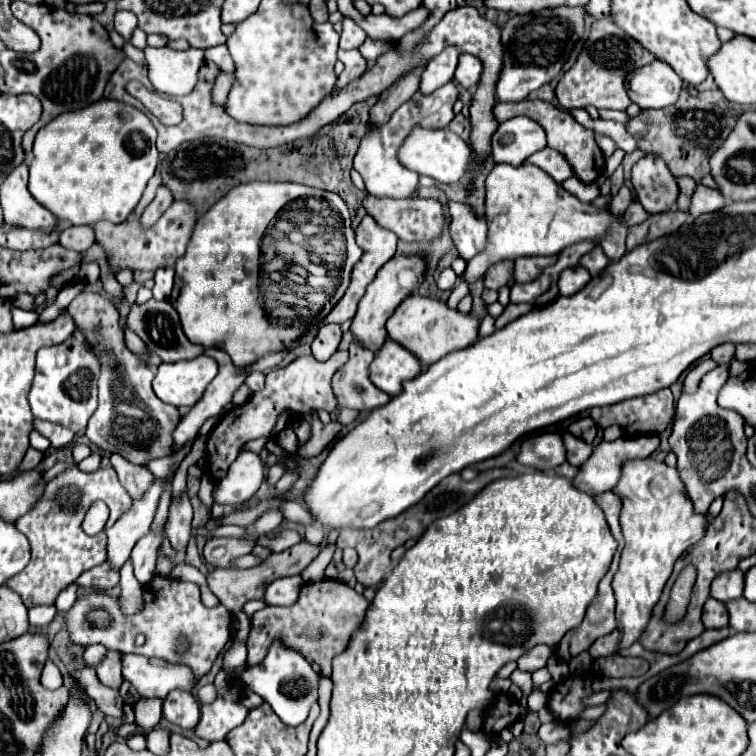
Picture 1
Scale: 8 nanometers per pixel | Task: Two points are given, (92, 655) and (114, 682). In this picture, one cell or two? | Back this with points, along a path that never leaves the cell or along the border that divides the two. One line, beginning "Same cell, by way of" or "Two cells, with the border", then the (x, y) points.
Two cells, with the border (95, 669), (101, 664), (101, 662), (104, 662), (104, 659), (107, 657), (108, 653), (110, 653), (111, 650)

